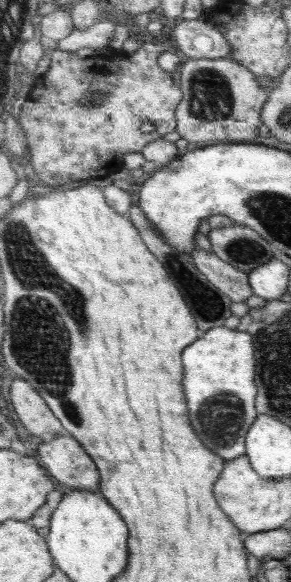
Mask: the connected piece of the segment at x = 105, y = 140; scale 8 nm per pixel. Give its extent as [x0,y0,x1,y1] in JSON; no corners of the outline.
[19,36,182,189]

